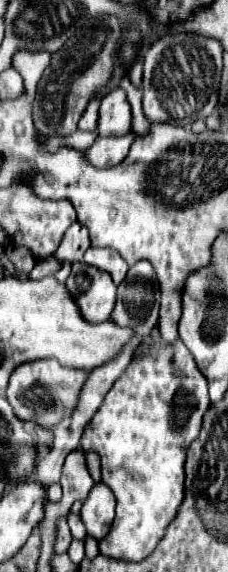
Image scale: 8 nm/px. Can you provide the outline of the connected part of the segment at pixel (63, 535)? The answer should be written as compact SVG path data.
M64 517L60 523L56 523L56 543L54 543L56 553L66 553L70 541L72 541L72 535L70 535L70 531L68 531L66 517Z

